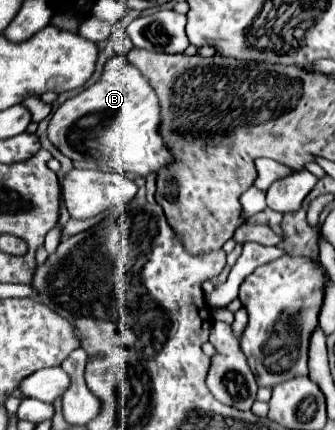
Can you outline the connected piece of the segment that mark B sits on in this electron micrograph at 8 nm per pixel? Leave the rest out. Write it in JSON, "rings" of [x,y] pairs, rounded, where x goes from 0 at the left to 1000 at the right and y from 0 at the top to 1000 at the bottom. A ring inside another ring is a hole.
{"rings":[[[334,130],[322,144],[316,144],[316,153],[310,153],[310,167],[304,167],[304,177],[299,177],[299,186],[287,191],[287,195],[275,195],[275,200],[263,200],[263,205],[251,205],[245,214],[233,214],[221,228],[209,228],[209,233],[197,233],[167,260],[161,260],[161,270],[155,270],[155,279],[149,279],[149,293],[143,293],[143,321],[149,321],[149,330],[185,353],[185,358],[197,358],[209,372],[233,372],[233,377],[269,377],[269,381],[287,381],[287,393],[227,393],[227,395],[304,395],[304,400],[358,400],[358,405],[370,405],[370,400],[388,400],[388,405],[412,405],[412,409],[442,409],[442,405],[466,405],[472,395],[484,395],[490,386],[507,386],[513,377],[519,377],[519,363],[513,363],[513,353],[501,349],[501,340],[496,340],[496,330],[490,330],[490,321],[478,316],[478,242],[472,242],[472,223],[466,223],[466,214],[454,209],[454,200],[448,200],[448,191],[436,186],[436,177],[406,158],[406,153],[394,153],[388,144],[382,144],[382,135],[370,135],[370,130]]]}

